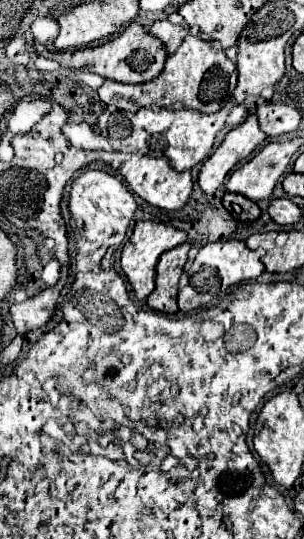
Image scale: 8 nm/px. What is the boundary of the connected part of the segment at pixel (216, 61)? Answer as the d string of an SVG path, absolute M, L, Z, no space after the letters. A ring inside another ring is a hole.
M156 21L150 27L150 33L158 37L168 49L168 59L162 73L156 79L148 83L140 83L140 85L104 81L104 85L98 89L100 101L116 109L126 109L126 111L138 111L150 105L170 107L174 103L182 103L184 107L196 109L200 113L220 111L232 97L232 91L236 89L236 63L232 63L224 51L214 51L210 41L192 37L188 29L180 25L172 25L170 21ZM200 85L202 85L202 91L200 91Z

